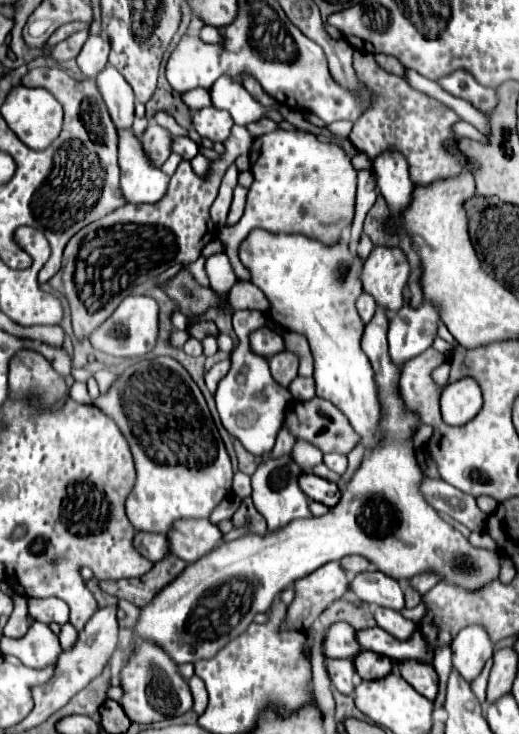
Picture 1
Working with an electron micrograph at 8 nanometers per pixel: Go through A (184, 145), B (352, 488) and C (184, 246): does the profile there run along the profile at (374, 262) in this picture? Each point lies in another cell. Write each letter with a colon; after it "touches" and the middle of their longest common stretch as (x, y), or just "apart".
A: apart
B: touches (385, 309)
C: apart

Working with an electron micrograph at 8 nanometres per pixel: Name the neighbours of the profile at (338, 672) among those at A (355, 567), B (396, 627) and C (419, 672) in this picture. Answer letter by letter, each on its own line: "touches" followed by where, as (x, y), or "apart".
A: apart
B: apart
C: apart

